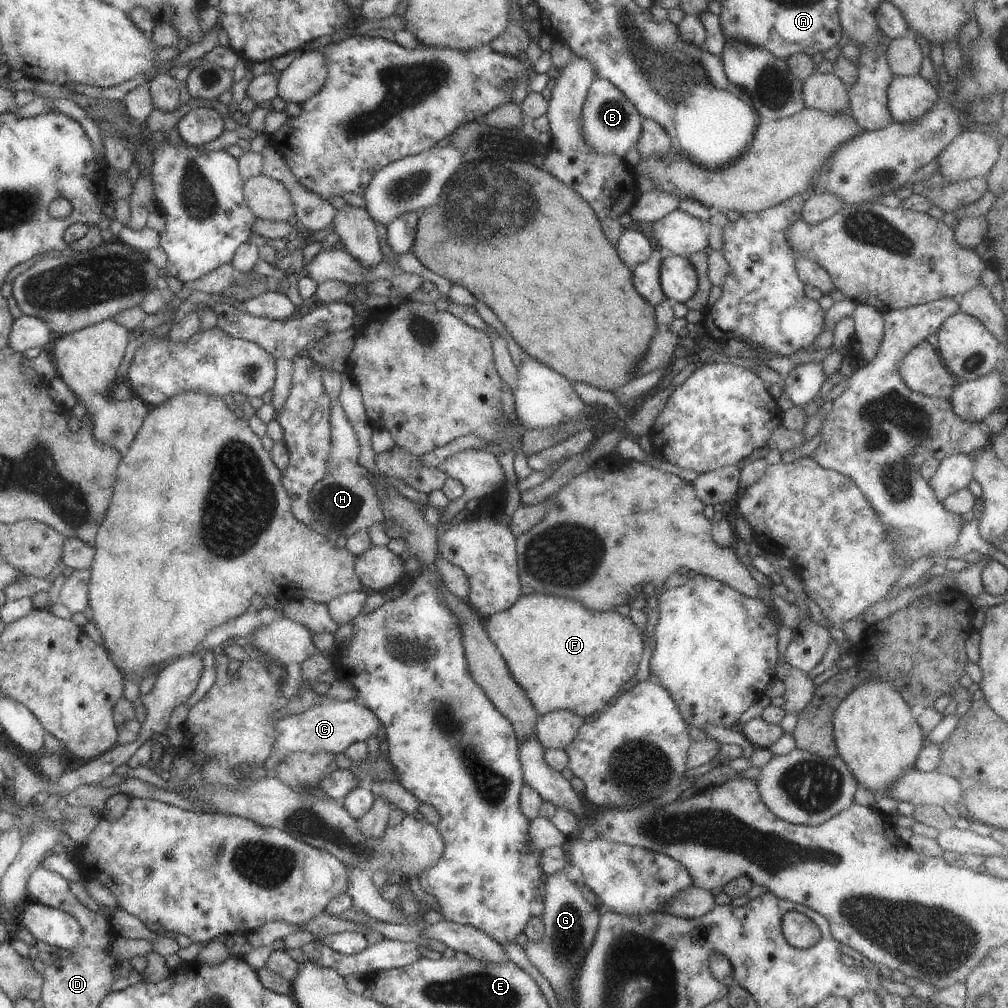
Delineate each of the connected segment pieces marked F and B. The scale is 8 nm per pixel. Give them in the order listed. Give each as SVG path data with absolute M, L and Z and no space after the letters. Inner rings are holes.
M521 595L507 610L491 614L485 619L483 628L488 640L495 646L496 652L501 656L511 680L519 686L519 690L523 690L523 696L527 698L529 706L535 710L538 717L545 716L547 712L555 712L555 710L567 710L583 719L596 711L603 710L611 698L621 694L622 690L632 682L642 654L642 632L629 618L625 618L617 612L589 612L589 610L581 608L577 602L571 602L571 600L565 600L565 598L555 598L555 596L550 595Z
M595 77L589 89L581 116L579 116L579 128L581 128L581 140L599 156L617 156L623 160L623 156L630 148L635 148L639 140L643 120L633 107L631 102L625 100L625 96L617 91L607 80Z

